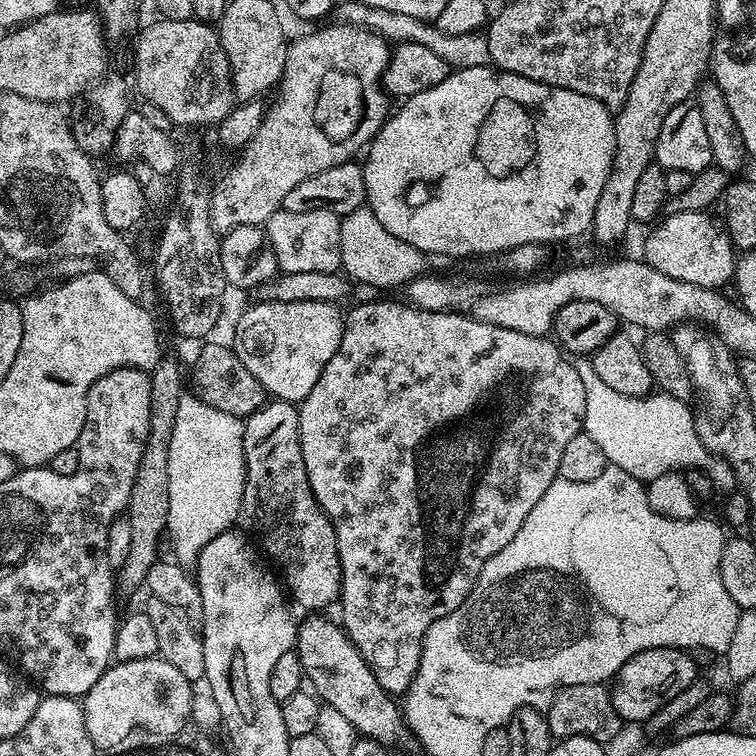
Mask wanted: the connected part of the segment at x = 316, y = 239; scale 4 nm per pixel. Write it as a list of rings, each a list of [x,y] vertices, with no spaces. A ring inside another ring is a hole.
[[[311,208],[301,212],[279,211],[272,215],[266,225],[268,245],[281,273],[311,274],[340,272],[342,264],[341,217],[325,208]]]

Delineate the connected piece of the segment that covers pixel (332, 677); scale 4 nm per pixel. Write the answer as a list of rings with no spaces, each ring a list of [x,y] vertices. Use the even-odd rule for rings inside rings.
[[[324,614],[305,616],[308,617],[301,619],[296,629],[294,651],[301,660],[303,679],[312,683],[311,691],[323,703],[339,710],[363,739],[385,744],[401,753],[417,751],[416,735],[408,729],[401,705],[392,701],[393,693],[382,690],[378,678],[374,678],[374,670],[370,670],[343,627],[335,619],[327,620]]]

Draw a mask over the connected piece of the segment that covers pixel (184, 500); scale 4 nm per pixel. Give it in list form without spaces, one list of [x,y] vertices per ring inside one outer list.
[[[185,394],[178,402],[178,418],[174,418],[174,434],[170,434],[170,446],[168,447],[168,469],[170,470],[170,514],[168,515],[167,535],[172,535],[172,552],[175,563],[189,570],[195,569],[199,552],[212,538],[231,529],[241,515],[240,503],[244,497],[244,420],[234,414],[226,414],[226,410],[214,410],[214,406],[206,406],[196,396]]]

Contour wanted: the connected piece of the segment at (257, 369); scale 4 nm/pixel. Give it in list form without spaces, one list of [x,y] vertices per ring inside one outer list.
[[[256,302],[241,314],[231,347],[242,366],[262,382],[269,397],[299,405],[314,390],[314,382],[342,342],[344,316],[338,309],[336,304],[326,302]]]

